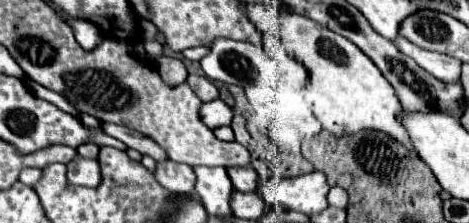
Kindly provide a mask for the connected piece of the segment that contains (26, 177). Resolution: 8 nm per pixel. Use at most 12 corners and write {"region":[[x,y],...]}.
{"region":[[24,168],[19,181],[33,187],[42,177],[37,168]]}

